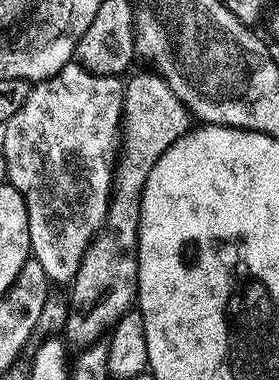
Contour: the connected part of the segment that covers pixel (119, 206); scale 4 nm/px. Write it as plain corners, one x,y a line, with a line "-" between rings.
148,72
137,73
130,81
124,82
125,112
119,134
119,152
113,166
113,193
109,196
107,215
101,230
93,236
68,290
68,316
63,326
63,340
66,346
73,348
74,345
77,351
98,344
120,317
134,308
137,299
139,211
143,187
159,155
163,155
163,151
167,151
175,139
188,133
191,128
189,109
175,95
175,91
167,87
159,74

